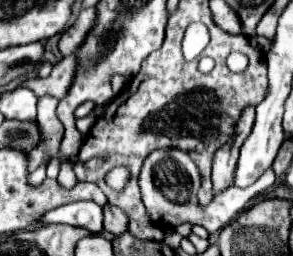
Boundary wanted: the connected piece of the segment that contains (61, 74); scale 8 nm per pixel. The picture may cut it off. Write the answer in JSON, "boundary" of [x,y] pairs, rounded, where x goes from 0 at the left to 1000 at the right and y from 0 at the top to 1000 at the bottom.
{"boundary":[[[218,219],[198,250],[184,250],[177,289],[164,305],[109,305],[89,313],[82,336],[96,336],[123,375],[150,375],[171,367],[198,391],[212,391],[212,375],[225,375],[225,359],[239,359],[239,328],[259,297],[259,250],[266,227],[259,219]]]}

